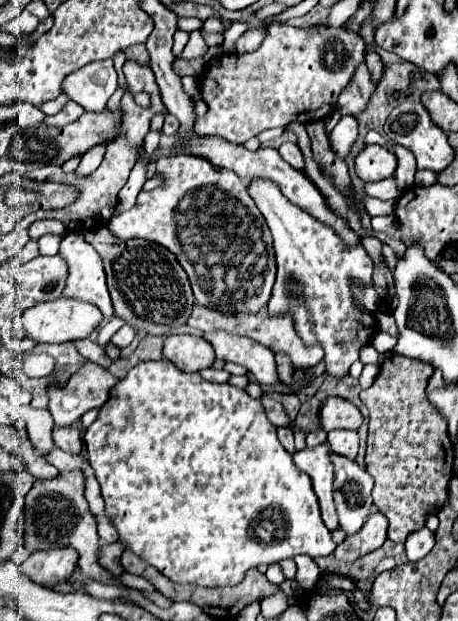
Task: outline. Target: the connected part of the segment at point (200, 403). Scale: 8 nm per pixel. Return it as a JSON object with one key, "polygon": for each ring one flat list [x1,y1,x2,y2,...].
{"polygon":[[169,360,159,362,141,362,127,378,123,378,113,390,111,398,101,406,101,412,97,420,87,428,87,434,83,438,89,454,89,464,95,470,95,476,101,484,101,496,105,500,105,512,119,530,119,538,145,562,155,566,161,574,165,574,169,580,177,584,197,584,203,588,213,586,235,586,243,580,245,572,249,568,255,568,259,564,273,564,285,558,293,558,297,554,307,554,311,558,319,556,331,556,335,550,335,542,331,538,331,532,325,528,317,504,317,496,313,494,309,476,293,464,293,456,285,452,277,438,277,428,267,420,265,410,259,400,251,398,245,390,229,386,229,384,213,384,205,382,197,372,185,374,177,370]]}

